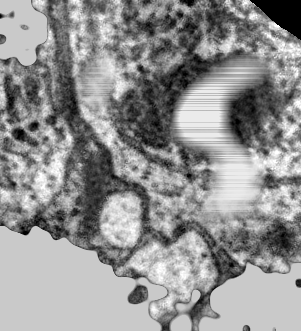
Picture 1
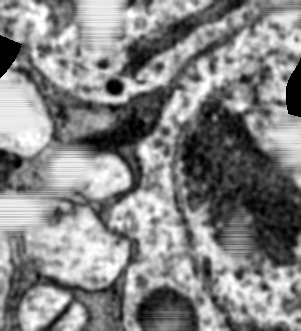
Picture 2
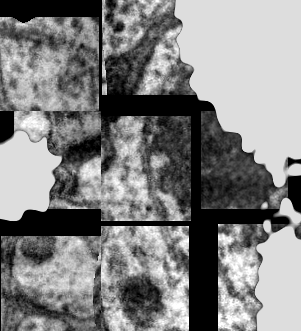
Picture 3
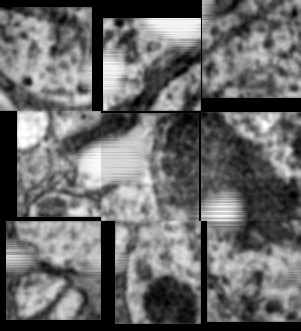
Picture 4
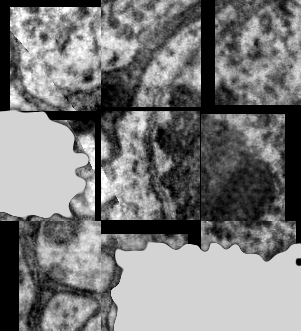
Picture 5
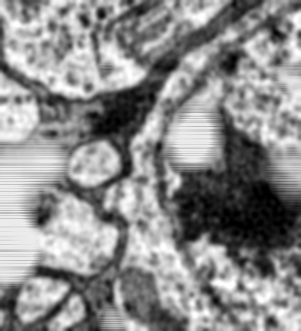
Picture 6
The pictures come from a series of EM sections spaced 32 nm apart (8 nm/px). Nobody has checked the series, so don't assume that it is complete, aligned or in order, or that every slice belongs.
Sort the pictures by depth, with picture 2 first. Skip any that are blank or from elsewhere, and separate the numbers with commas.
2, 4, 3, 1, 5, 6

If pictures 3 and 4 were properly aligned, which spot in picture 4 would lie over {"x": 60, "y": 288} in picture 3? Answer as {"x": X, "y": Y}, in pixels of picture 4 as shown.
{"x": 63, "y": 242}

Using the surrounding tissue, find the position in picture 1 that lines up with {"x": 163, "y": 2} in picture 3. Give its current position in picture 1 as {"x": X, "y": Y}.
{"x": 47, "y": 88}

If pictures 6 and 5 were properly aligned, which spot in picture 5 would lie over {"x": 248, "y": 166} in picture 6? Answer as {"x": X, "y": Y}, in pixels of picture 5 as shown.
{"x": 223, "y": 152}

